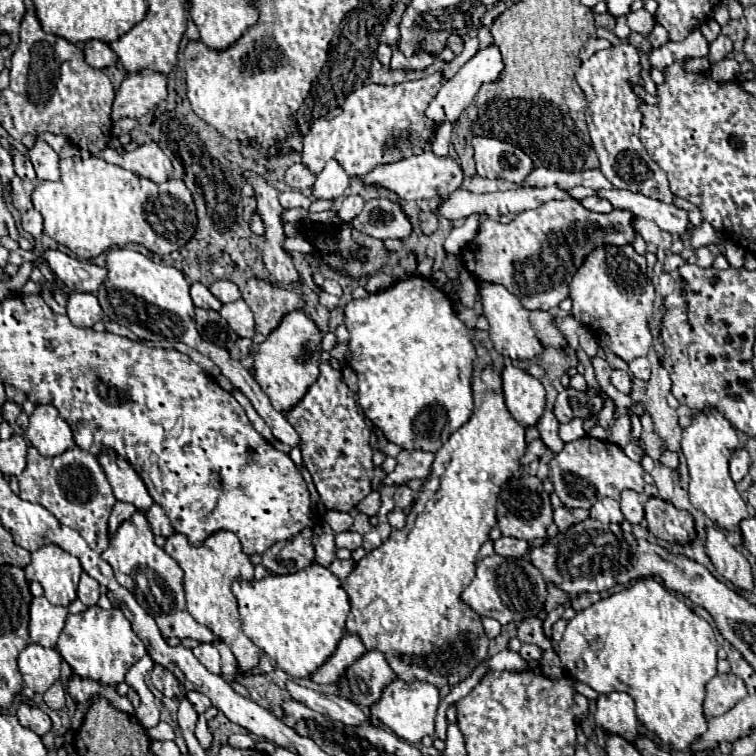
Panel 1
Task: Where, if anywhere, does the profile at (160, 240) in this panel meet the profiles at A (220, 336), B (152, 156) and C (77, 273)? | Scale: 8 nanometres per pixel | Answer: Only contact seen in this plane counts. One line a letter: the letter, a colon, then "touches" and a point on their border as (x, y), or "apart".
A: apart
B: touches (130, 170)
C: touches (83, 259)

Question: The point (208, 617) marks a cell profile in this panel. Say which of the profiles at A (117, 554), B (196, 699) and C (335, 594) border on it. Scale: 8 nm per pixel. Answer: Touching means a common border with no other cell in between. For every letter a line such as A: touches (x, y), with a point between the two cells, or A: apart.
A: touches (185, 595)
B: apart
C: touches (239, 617)

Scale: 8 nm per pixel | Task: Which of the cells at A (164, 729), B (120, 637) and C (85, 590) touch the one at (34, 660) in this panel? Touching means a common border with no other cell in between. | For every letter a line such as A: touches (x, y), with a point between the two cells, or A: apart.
A: apart
B: touches (58, 652)
C: apart

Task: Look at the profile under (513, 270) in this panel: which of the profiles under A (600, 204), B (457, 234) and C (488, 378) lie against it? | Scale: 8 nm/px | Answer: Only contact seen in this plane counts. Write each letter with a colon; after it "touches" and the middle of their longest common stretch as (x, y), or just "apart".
A: touches (593, 211)
B: touches (472, 238)
C: apart

